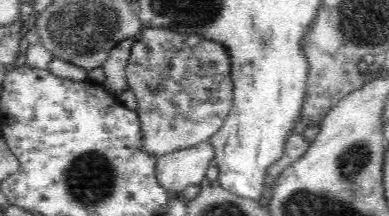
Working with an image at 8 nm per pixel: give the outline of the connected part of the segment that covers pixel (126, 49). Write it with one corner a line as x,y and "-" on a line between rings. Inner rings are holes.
133,36
120,41
102,64
101,78
98,82
115,96
129,89
126,83
125,67
129,64
130,51
136,40

